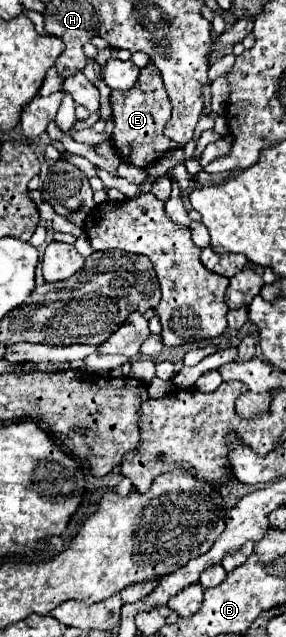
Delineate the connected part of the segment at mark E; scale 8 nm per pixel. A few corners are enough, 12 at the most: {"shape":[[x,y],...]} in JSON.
{"shape":[[152,62],[112,90],[112,142],[144,168],[178,148],[162,132],[170,100]]}

